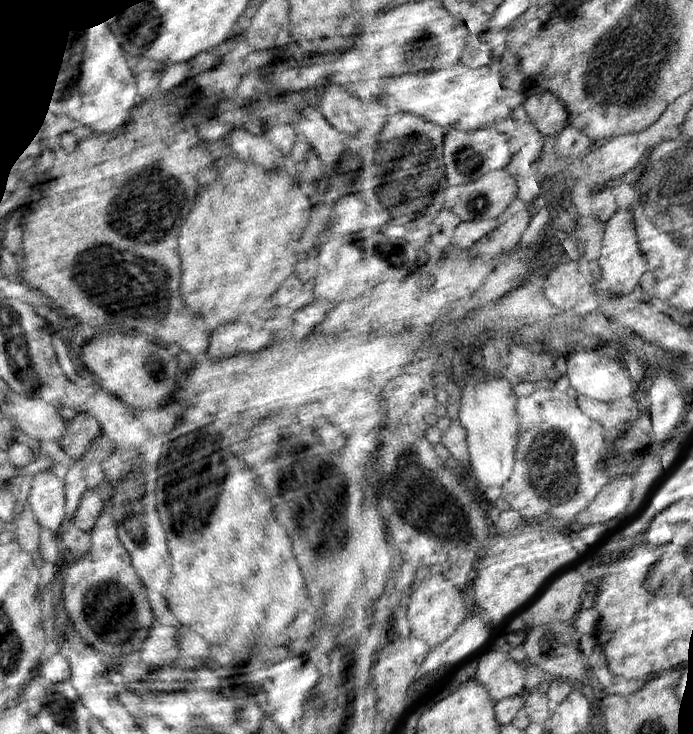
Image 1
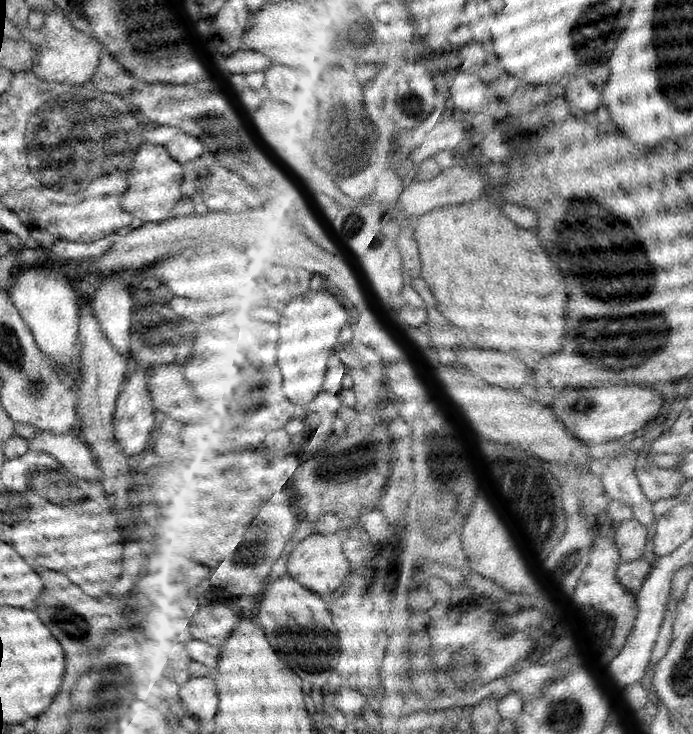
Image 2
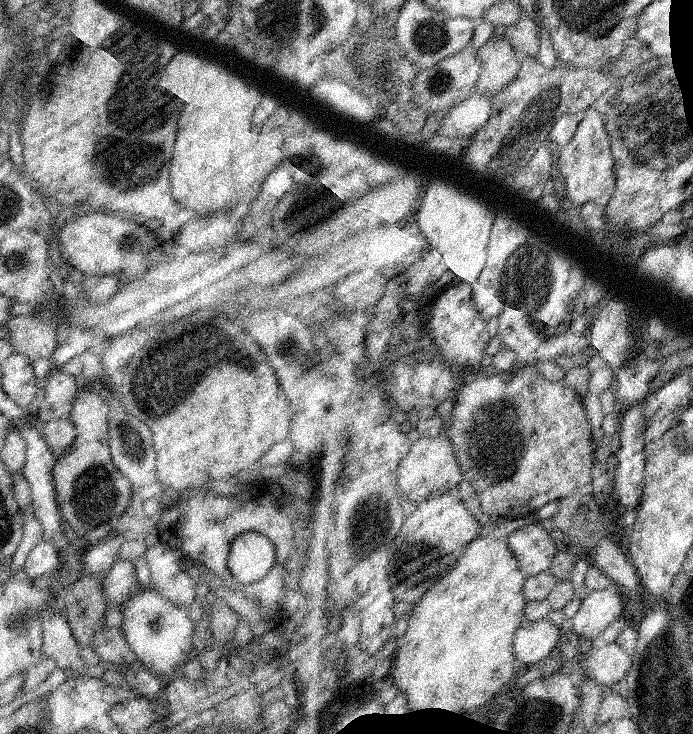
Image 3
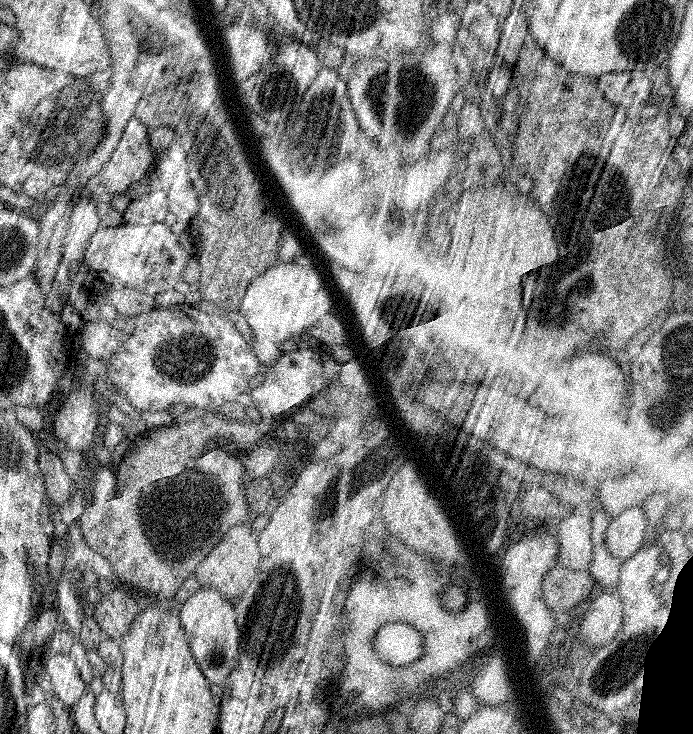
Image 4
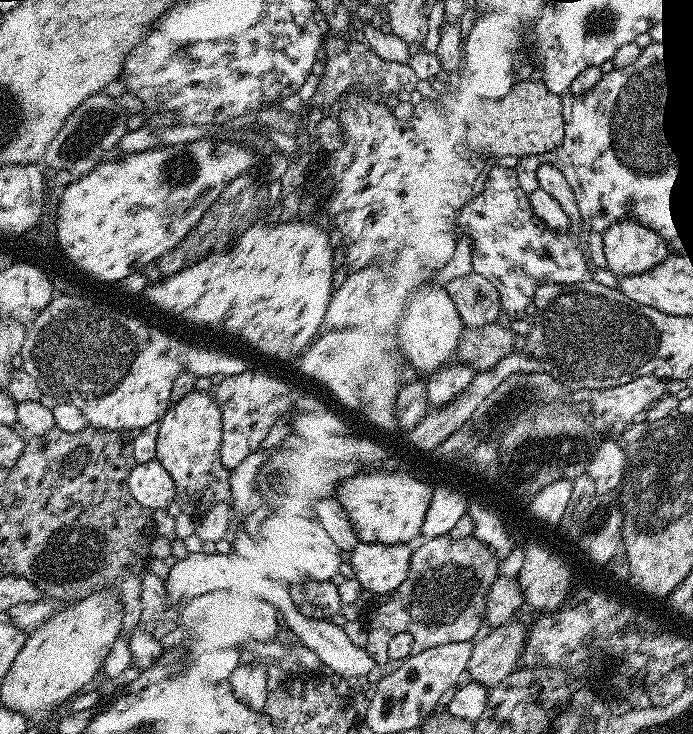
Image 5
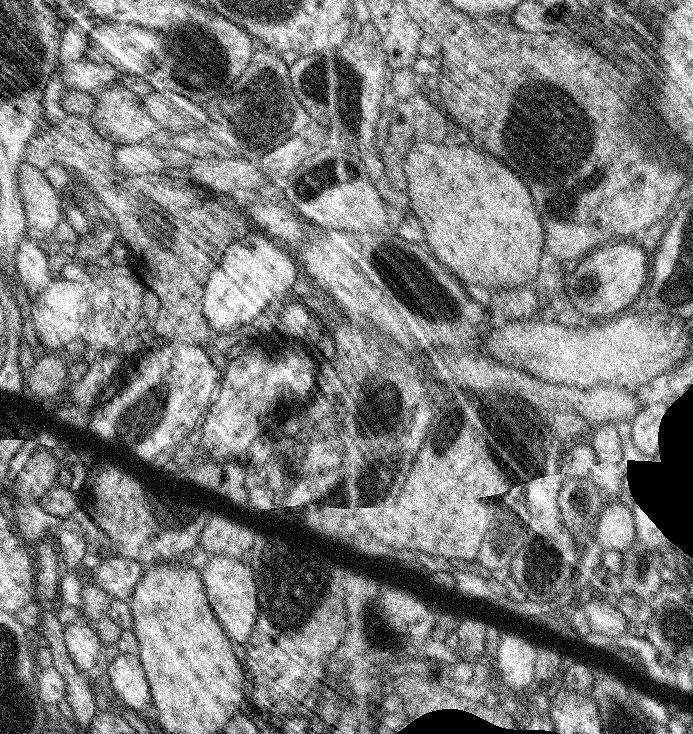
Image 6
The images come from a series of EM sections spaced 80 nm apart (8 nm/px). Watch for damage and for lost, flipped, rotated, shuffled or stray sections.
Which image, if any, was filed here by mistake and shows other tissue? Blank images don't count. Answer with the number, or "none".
5

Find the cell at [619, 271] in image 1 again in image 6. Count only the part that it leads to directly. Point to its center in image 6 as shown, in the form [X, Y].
[42, 205]

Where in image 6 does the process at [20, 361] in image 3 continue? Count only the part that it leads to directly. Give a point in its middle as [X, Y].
[649, 426]

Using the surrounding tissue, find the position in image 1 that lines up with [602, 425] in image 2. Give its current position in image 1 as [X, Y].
[125, 380]

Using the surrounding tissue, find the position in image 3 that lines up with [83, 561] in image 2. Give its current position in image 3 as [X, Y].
[667, 532]

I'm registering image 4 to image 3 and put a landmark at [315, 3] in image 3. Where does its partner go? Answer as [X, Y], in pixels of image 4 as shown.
[385, 69]

